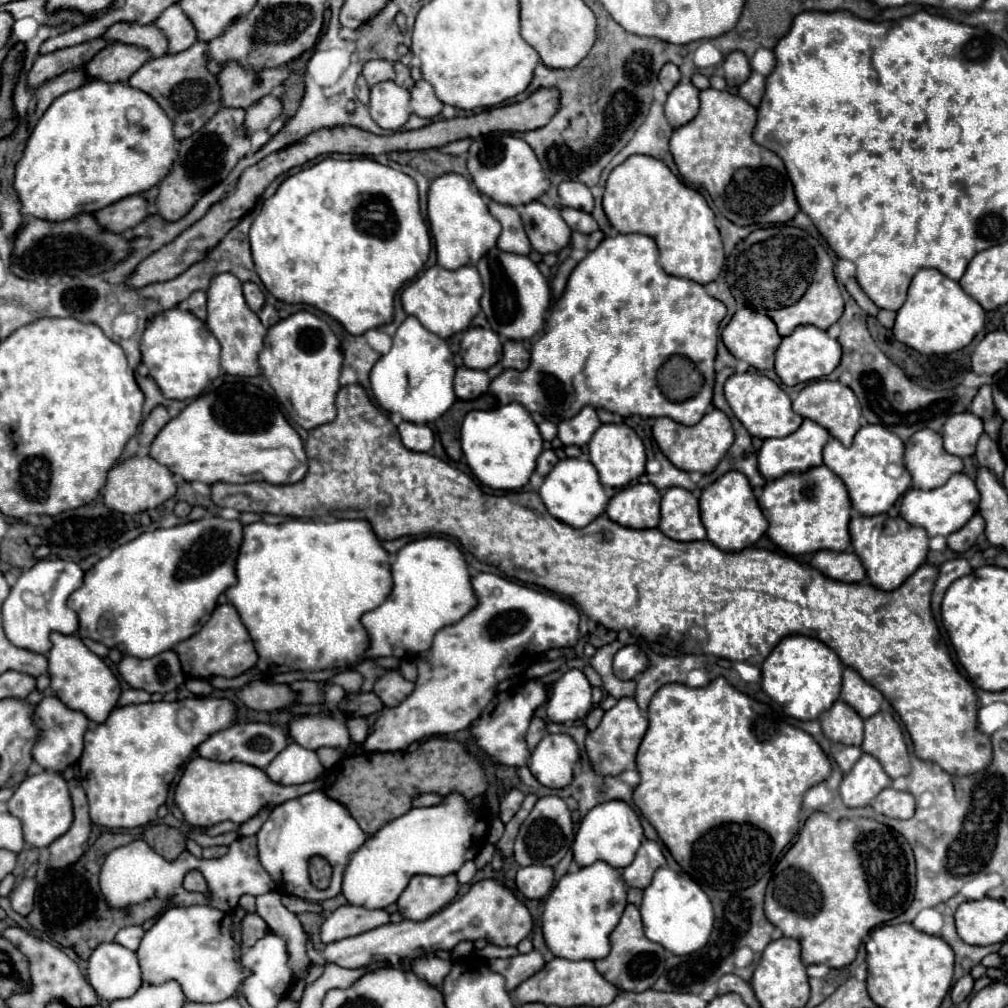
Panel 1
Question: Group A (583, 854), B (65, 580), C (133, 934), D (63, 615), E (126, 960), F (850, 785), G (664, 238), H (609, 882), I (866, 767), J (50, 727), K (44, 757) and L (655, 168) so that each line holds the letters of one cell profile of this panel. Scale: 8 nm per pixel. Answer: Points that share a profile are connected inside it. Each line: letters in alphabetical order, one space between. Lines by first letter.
A
B D
C
E
F I
G L
H
J K

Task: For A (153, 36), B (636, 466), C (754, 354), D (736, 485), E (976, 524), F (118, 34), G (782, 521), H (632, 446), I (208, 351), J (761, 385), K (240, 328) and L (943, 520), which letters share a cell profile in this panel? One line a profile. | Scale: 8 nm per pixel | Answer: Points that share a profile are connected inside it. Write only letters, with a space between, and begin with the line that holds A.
A F
B H
C
D
E
G
I
J
K
L

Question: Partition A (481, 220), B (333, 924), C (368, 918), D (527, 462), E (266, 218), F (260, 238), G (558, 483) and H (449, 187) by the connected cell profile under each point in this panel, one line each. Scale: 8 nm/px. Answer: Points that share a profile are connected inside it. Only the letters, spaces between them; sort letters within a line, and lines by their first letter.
A H
B C
D
E F
G

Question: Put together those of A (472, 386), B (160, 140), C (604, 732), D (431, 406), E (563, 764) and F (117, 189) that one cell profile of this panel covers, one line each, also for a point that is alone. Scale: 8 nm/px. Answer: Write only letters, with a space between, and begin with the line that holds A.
A
B F
C
D
E

